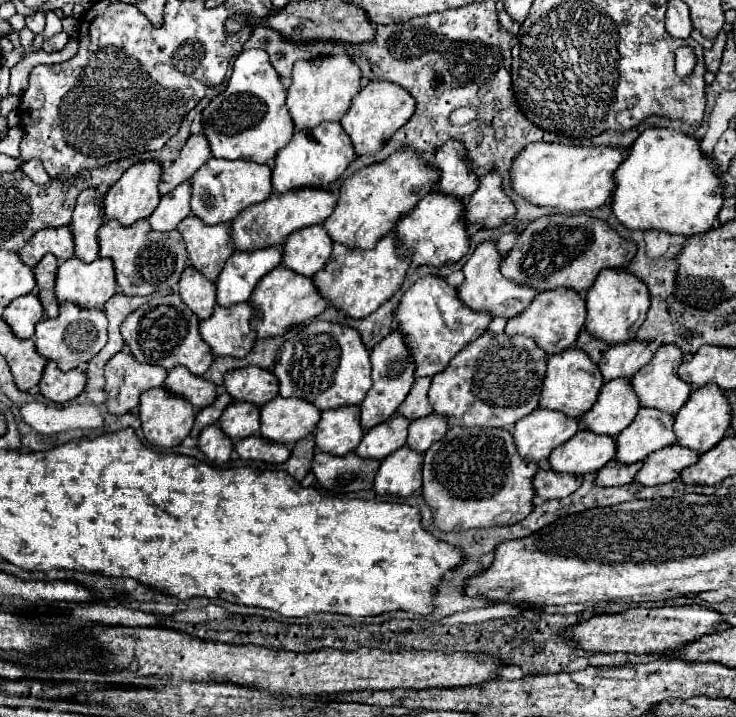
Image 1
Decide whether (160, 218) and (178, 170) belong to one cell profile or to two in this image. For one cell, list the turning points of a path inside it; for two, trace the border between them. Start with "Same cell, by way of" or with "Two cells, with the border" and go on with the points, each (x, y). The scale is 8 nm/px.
Two cells, with the border (161, 197), (169, 195), (169, 193), (172, 193), (179, 185), (181, 185), (181, 183), (190, 180)

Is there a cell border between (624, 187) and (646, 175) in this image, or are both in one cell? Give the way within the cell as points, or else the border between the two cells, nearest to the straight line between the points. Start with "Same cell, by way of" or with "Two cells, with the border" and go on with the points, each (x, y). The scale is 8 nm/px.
Same cell, by way of (642, 188)

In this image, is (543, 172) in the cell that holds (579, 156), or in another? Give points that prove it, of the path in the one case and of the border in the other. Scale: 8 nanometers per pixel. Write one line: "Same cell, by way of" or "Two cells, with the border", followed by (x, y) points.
Same cell, by way of (561, 160)

